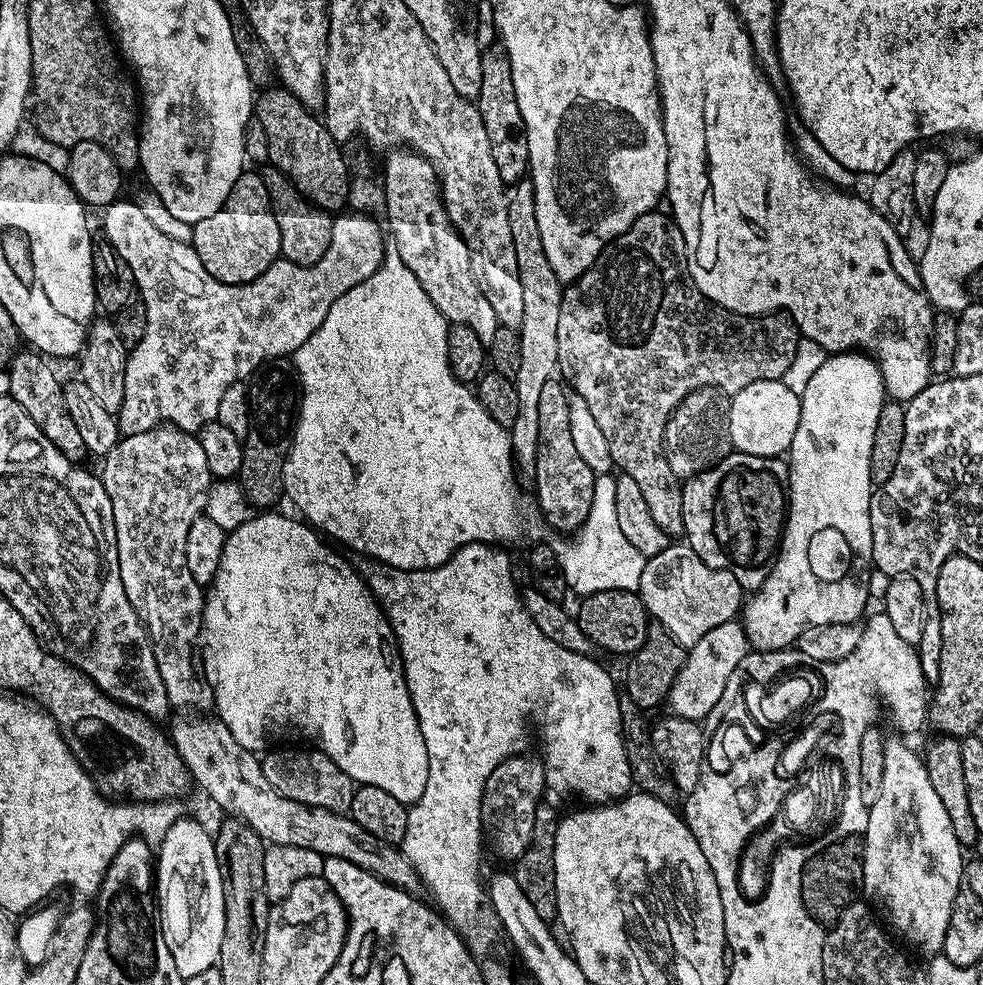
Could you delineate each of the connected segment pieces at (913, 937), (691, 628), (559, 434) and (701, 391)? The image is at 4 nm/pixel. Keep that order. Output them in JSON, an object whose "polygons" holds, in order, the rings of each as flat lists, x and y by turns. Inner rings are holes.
{"polygons":[[[885,739,882,782,875,798,870,801,868,812,869,821,862,835,863,895,869,896,867,899,874,905,882,920,884,915,883,923,893,933,896,931,910,947,917,948,927,958,935,957,944,951,946,926,950,922,950,910,958,894,966,856,960,853,963,852,962,845,954,834,954,826,950,822,950,814,946,814,946,806,942,806,934,786,930,786,930,778,926,774,926,766,919,751,916,753,914,749,907,748,900,740]],[[672,542,658,554,645,559,638,595,649,617,655,623,661,624,674,638,674,642,687,650,694,646,694,642,698,642,698,638,710,634,714,626,722,626,722,622,737,619,741,615,746,592,740,587,734,574,706,566,706,562,702,562,702,558,698,558,698,554,694,554,694,550,686,542]],[[559,379,547,380,542,386,542,394,538,398,538,450,536,451,536,500,540,503,540,512,548,519,548,524,560,534,575,534,580,531,586,518,592,513,594,490,598,479,596,473,582,462,570,435,570,406,568,405,569,393,559,384]],[[699,388,686,394,664,427,664,457,670,462,674,475,678,478,697,476,733,451,729,397,718,388]]]}

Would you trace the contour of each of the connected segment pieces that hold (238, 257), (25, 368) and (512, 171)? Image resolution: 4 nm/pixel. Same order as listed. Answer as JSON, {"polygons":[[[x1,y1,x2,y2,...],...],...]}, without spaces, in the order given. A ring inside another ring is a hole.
{"polygons":[[[259,171,241,172,226,202,210,218,192,224,190,243,198,258,202,258,202,266,223,284,249,284,261,276,280,256,278,218,274,218,263,175]],[[35,350,24,351,17,351,6,369,10,378,8,395,14,402,18,402,18,406,22,406,22,410,26,410,30,418,34,418,34,426,38,426,38,430,42,430,42,434,46,434,46,438,50,438,50,442,54,442,54,446,66,454,66,458,73,462,83,461,86,449,82,434,78,434,78,426,74,426,74,418,70,418,64,405,62,380,56,377,55,370,48,365,51,363,41,353]],[[492,42,481,51,482,87,476,99,482,122,486,126,486,138,490,138,490,154,494,154,494,166,498,166,498,178,506,186,515,186,529,175,528,143,522,122,522,110,518,110,518,98,514,94,514,74,510,74,510,54,503,44]]]}

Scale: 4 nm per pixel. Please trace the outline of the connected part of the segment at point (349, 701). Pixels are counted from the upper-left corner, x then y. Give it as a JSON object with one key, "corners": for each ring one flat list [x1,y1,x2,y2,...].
{"corners":[[268,510,263,514,253,515,251,520,247,520,245,524,239,524,232,532,225,535,222,562,218,562,218,574,214,574,211,584,206,588,204,624,200,628,200,643,204,673,212,688,215,715,230,730,238,746,246,746,246,750,260,754,272,746,267,746,267,744,272,744,283,736,301,736,302,739,312,743,309,745,324,752,357,785,378,786,378,790,386,790,386,794,394,794,398,802,411,806,418,798,422,798,426,790,428,755,426,742,422,738,422,730,418,726,418,714,414,710,406,686,400,647,392,632,390,622,384,611,380,609,376,595,368,589,368,584,360,576,359,571,353,565,351,568,335,552,337,549,326,542,321,533,305,523,303,519,291,520,290,517,279,516,278,513,279,511,276,510]]}

